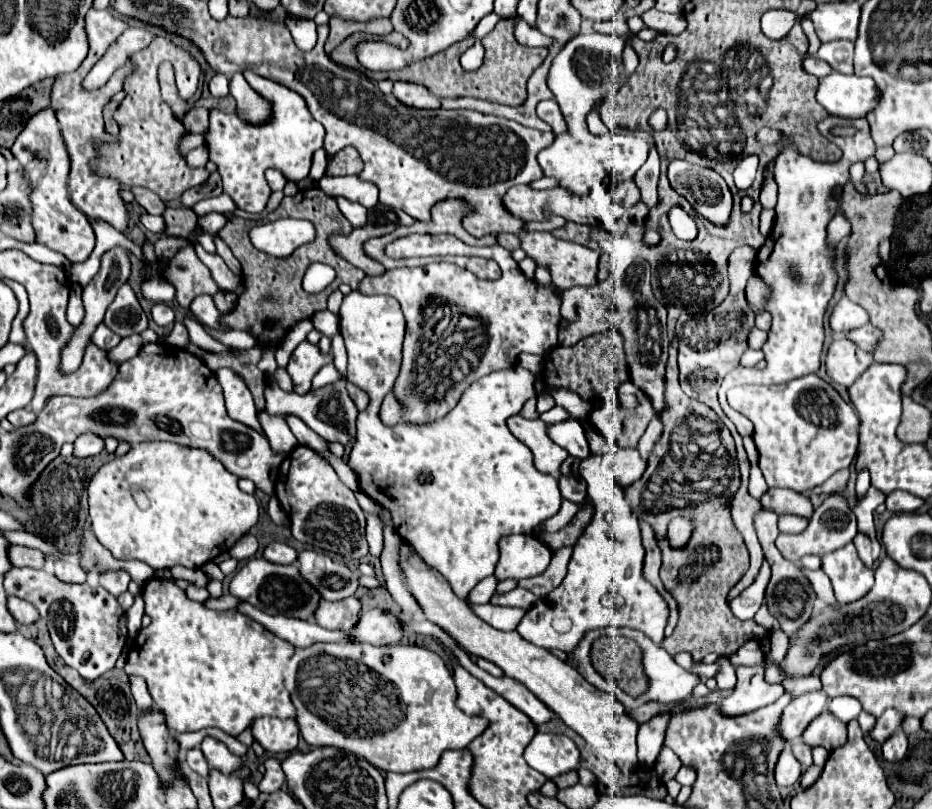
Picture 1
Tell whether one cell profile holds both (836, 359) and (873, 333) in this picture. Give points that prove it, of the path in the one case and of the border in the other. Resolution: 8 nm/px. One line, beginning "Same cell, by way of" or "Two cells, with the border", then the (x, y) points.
Two cells, with the border (843, 335), (847, 340), (851, 339), (854, 343), (857, 343), (859, 348), (872, 351)

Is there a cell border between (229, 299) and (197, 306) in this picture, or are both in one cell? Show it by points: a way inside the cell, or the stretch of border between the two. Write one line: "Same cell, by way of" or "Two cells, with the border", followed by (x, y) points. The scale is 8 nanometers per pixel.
Two cells, with the border (212, 295), (212, 297), (214, 298), (215, 306), (218, 308), (218, 311), (222, 315)

